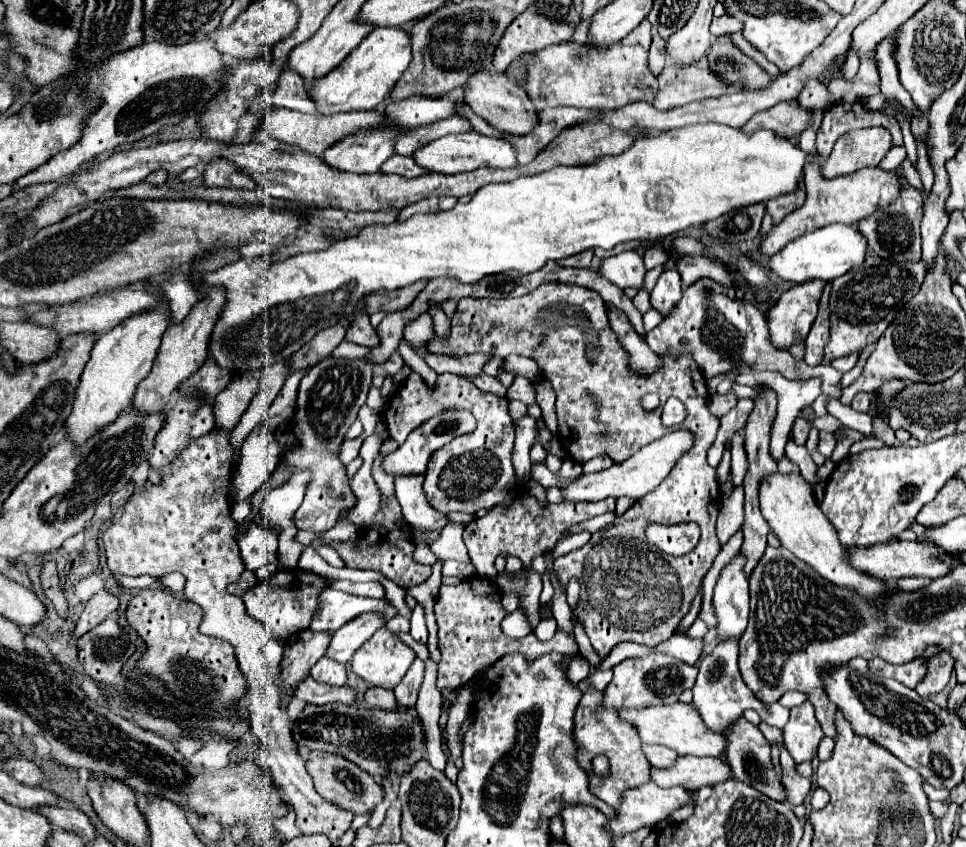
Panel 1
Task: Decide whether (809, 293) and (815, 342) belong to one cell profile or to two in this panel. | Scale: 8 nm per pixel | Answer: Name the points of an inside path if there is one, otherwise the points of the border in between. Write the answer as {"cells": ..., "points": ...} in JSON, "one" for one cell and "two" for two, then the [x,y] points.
{"cells":"two","points":[[805,338],[808,336],[812,323],[816,320],[819,302],[822,298],[822,293],[824,292],[824,289],[826,288],[826,285],[829,282]]}

